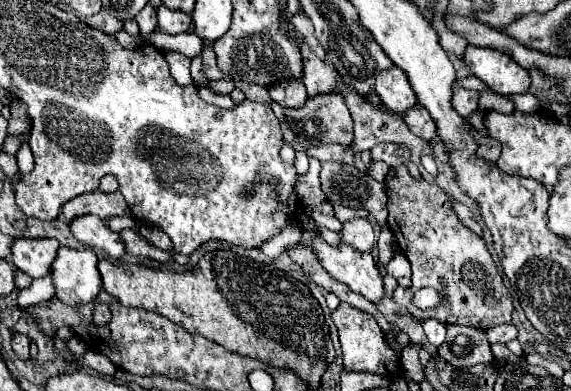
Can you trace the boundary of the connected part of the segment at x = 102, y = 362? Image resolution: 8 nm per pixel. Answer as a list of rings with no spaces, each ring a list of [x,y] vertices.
[[[89,349],[77,363],[87,367],[87,369],[93,369],[101,375],[113,375],[115,373],[115,365],[111,363],[111,359],[99,351],[93,351],[93,349]]]

